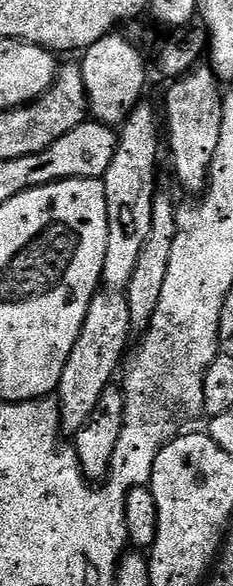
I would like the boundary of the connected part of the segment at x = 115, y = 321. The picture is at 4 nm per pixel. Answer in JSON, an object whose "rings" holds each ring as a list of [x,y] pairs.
{"rings":[[[119,289],[96,291],[85,313],[85,325],[81,325],[77,345],[73,345],[69,361],[65,361],[65,369],[61,373],[61,381],[57,388],[59,422],[64,432],[78,433],[87,424],[93,409],[97,409],[101,393],[105,393],[105,389],[112,386],[114,379],[111,378],[118,373],[123,354],[124,359],[128,354],[127,341],[130,337],[133,337],[133,332],[126,294]]]}

